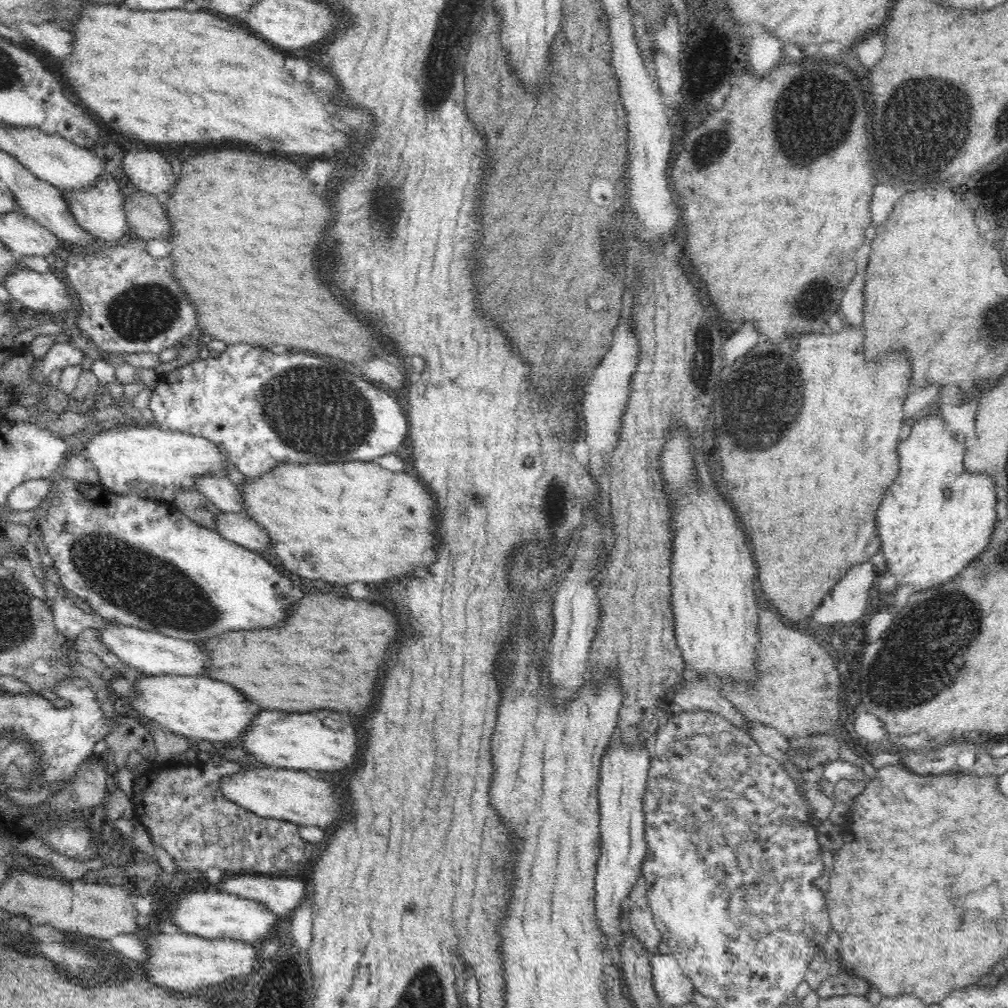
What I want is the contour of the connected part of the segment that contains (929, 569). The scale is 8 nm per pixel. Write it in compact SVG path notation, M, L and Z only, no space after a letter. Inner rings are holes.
M932 409L924 415L920 415L915 420L918 420L918 424L914 424L910 438L906 438L904 442L898 444L897 450L898 456L900 456L900 472L898 472L896 482L888 488L884 500L880 502L880 510L876 512L876 524L878 524L880 542L882 542L882 552L886 554L886 556L884 556L884 558L886 558L886 566L888 567L888 571L896 577L896 585L902 587L912 586L912 590L920 592L920 590L934 588L934 586L938 586L940 582L948 582L950 578L954 578L954 576L960 574L962 568L964 568L968 562L972 562L972 560L988 546L994 523L996 522L996 492L994 492L994 482L992 482L992 478L982 476L982 474L966 474L966 472L964 472L962 460L964 460L965 443L956 440L955 436L947 429L943 421L943 414Z

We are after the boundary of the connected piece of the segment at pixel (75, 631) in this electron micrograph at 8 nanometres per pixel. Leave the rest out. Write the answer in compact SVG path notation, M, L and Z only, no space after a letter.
M56 596L52 603L52 612L56 628L64 636L68 636L69 640L75 640L86 629L101 629L109 623L98 613L86 614L64 596Z

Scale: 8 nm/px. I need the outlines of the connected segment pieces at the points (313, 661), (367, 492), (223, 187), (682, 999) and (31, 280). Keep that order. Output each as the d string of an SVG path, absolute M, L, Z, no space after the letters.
M310 594L298 600L290 608L286 620L282 620L276 628L224 632L224 636L214 636L212 640L196 644L198 647L202 646L203 652L208 652L210 658L206 677L232 685L238 692L244 692L243 695L248 696L247 700L260 704L266 710L272 708L284 712L310 712L320 708L332 708L350 714L364 714L372 706L376 682L382 670L380 664L388 658L388 650L394 644L394 636L394 616L382 606L352 598L342 600L334 594Z
M348 461L330 464L281 464L271 468L259 477L246 477L244 484L239 486L243 500L243 514L246 514L254 522L257 522L264 530L267 530L270 539L270 548L267 556L276 557L280 564L288 570L310 580L324 580L330 584L346 584L346 582L384 582L384 580L396 580L406 574L412 574L416 568L426 564L428 552L436 552L437 519L435 516L435 500L421 481L413 476L410 471L392 472L380 467L376 462Z
M214 150L200 156L190 156L182 162L182 170L178 174L178 184L164 202L170 226L172 226L172 258L174 258L174 276L178 284L184 288L186 296L192 300L197 314L197 331L210 335L216 340L222 340L226 345L240 343L270 349L274 345L282 344L289 350L312 350L322 352L334 358L340 358L344 362L358 362L370 358L378 348L382 350L382 342L374 336L374 328L366 326L358 316L346 312L346 306L340 298L332 296L330 290L318 280L318 272L314 268L314 254L318 250L320 240L324 238L324 230L328 228L332 210L328 202L312 192L312 182L302 178L302 170L286 160L280 158L266 158L262 154L250 154L248 150Z
M671 953L651 956L652 982L664 1006L681 1007L690 1003L695 992L692 981L684 974Z
M25 264L7 276L3 286L11 298L34 311L66 314L76 302L72 290L52 270L40 274Z

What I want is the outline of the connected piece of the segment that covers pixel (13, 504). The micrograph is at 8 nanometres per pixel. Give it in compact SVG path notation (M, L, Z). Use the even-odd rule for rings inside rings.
M34 479L16 486L8 493L4 506L11 511L43 508L44 502L50 500L53 483L47 479Z

